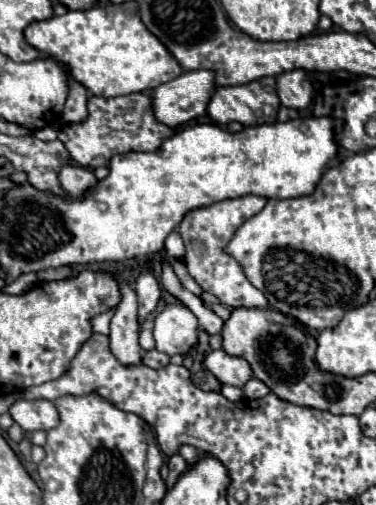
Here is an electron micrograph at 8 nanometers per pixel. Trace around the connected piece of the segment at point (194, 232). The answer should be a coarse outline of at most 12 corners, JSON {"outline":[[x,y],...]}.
{"outline":[[244,195],[196,207],[178,233],[194,281],[220,303],[266,307],[224,253],[234,231],[260,213]]}

